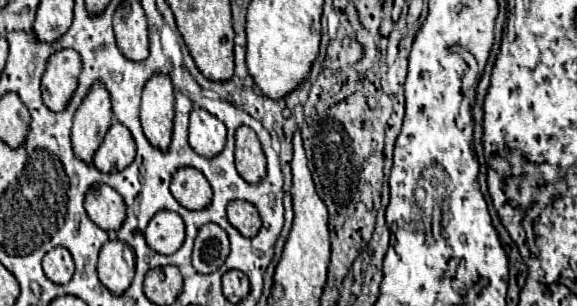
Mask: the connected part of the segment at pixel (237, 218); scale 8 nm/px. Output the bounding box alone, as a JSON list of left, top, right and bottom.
[228,201,262,239]

